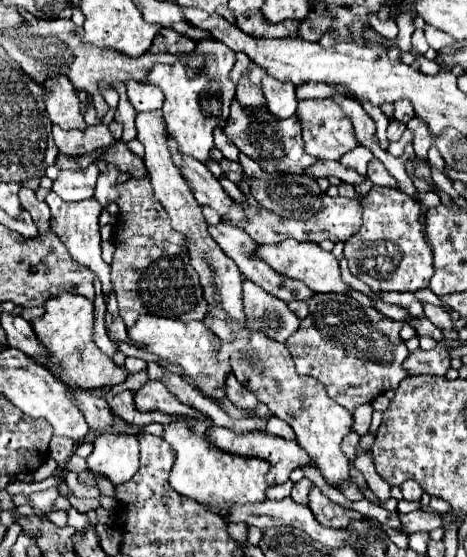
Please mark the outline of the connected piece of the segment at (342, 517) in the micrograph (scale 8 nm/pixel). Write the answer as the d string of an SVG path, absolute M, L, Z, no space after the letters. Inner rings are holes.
M316 486L310 488L310 504L308 506L316 514L318 522L322 522L324 526L332 526L332 528L348 528L350 522L362 518L362 514L346 510L340 504L334 504L332 500L328 500Z

